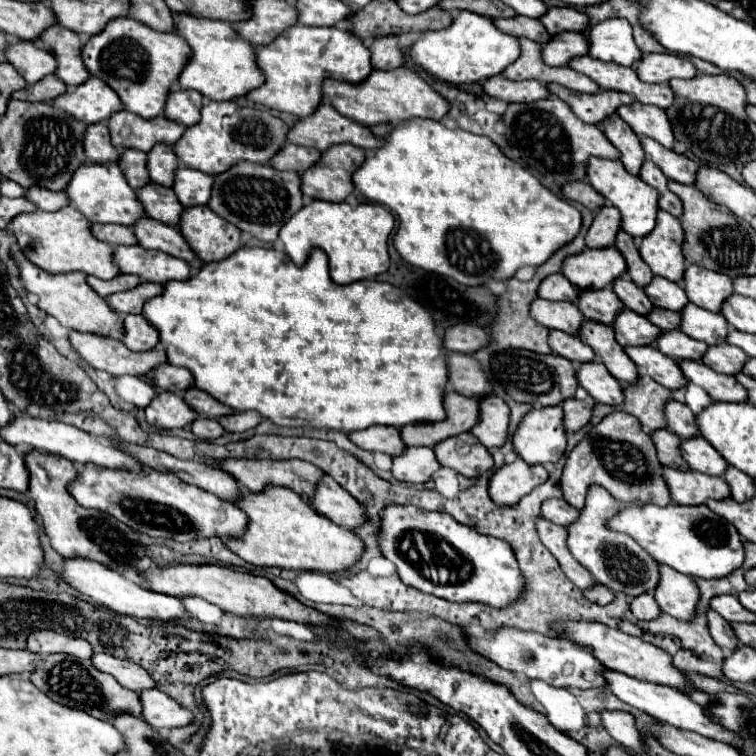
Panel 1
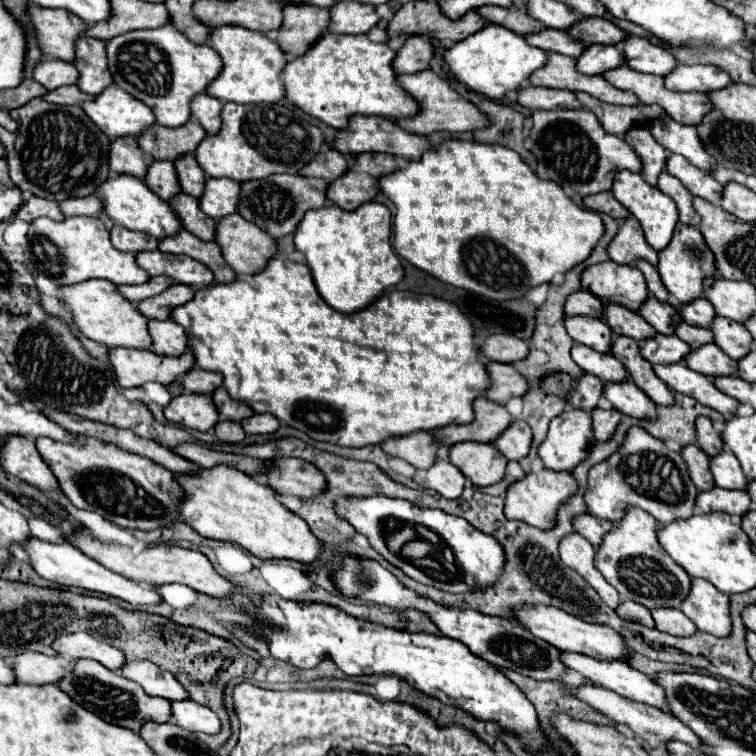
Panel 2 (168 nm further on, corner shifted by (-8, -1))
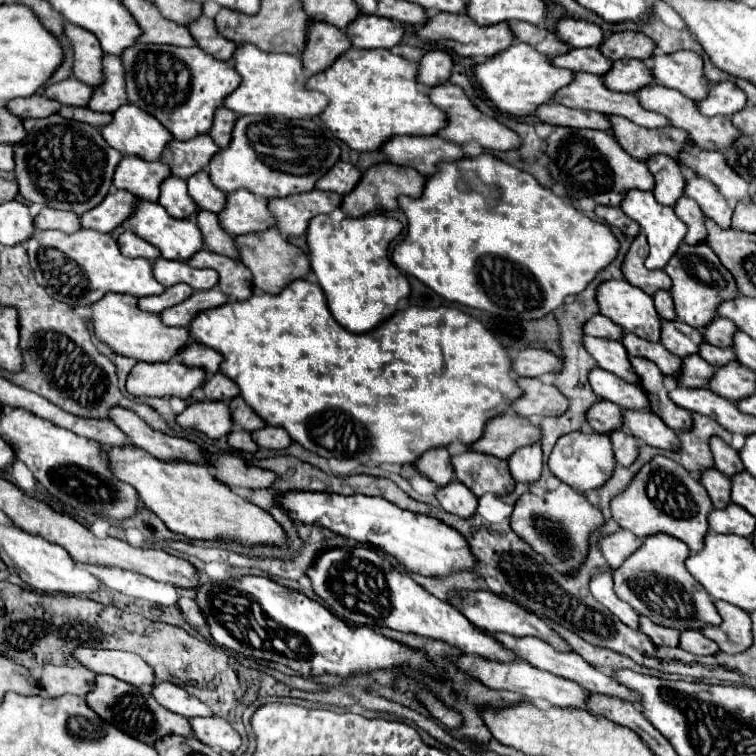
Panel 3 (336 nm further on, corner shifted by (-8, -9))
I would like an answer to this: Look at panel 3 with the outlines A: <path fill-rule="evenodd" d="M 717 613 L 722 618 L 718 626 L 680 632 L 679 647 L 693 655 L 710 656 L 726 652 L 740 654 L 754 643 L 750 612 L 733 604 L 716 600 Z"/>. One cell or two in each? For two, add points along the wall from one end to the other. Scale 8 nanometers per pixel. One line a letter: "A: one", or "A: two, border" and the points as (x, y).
A: two, border (699, 631), (712, 639), (720, 650)

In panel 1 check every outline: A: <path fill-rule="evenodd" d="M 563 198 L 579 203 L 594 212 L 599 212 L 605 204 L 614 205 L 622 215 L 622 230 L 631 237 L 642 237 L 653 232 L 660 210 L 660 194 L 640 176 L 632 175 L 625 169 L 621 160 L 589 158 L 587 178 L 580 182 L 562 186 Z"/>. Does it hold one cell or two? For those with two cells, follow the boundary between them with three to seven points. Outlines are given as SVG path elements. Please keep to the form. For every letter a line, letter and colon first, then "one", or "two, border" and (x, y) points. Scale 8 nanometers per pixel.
A: two, border (585, 180), (597, 191), (607, 202)

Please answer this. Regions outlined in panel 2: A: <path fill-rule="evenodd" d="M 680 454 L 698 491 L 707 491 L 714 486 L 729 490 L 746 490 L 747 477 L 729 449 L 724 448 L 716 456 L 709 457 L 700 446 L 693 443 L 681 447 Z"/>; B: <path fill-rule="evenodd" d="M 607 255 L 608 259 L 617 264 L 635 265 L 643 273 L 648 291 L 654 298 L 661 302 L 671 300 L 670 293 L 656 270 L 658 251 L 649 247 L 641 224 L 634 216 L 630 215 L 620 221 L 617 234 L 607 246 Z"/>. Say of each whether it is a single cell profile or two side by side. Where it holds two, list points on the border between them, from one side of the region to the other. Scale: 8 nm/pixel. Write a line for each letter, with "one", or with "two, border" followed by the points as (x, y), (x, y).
A: two, border (709, 457), (708, 469), (716, 485)
B: two, border (633, 263), (636, 259), (643, 258), (655, 266)

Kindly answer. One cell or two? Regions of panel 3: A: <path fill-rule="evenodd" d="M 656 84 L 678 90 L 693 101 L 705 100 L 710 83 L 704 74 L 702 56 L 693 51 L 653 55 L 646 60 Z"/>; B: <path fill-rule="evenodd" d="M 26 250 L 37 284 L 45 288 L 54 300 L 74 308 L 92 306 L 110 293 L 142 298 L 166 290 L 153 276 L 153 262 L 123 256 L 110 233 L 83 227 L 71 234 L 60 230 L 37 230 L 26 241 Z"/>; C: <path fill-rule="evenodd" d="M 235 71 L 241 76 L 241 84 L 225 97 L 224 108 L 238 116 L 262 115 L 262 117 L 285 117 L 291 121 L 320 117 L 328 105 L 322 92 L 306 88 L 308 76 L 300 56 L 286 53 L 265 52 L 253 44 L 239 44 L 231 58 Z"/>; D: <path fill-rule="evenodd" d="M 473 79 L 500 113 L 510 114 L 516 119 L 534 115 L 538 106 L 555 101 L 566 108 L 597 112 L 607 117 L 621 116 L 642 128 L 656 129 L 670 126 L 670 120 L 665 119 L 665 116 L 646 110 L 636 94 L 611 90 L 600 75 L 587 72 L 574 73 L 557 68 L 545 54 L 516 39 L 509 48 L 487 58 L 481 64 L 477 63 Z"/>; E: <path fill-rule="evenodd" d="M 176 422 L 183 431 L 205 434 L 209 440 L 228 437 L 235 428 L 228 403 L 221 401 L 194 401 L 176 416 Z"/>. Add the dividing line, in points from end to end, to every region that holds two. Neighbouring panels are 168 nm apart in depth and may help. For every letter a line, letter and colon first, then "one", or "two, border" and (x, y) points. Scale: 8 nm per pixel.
A: one
B: one
C: one
D: two, border (574, 73), (574, 78), (553, 96), (554, 100)
E: one

